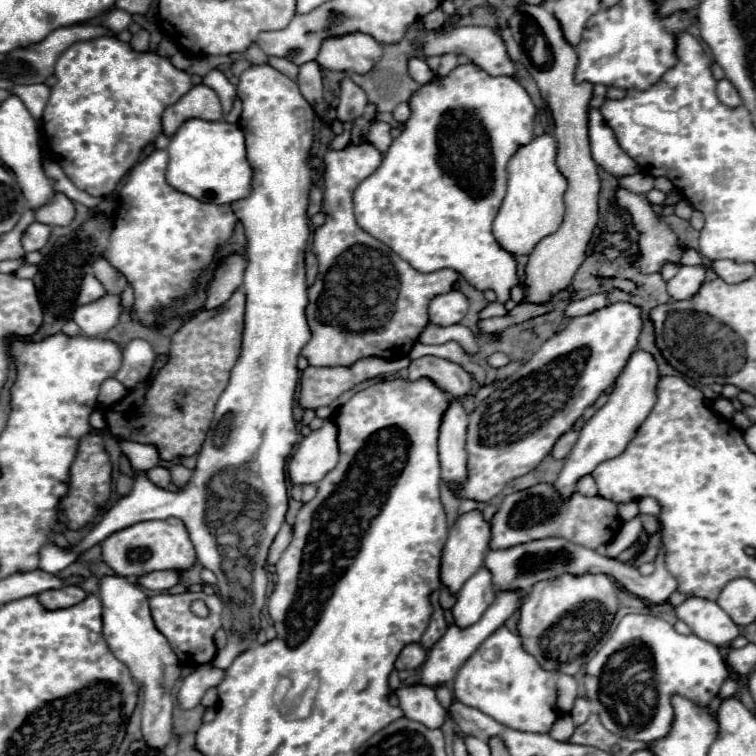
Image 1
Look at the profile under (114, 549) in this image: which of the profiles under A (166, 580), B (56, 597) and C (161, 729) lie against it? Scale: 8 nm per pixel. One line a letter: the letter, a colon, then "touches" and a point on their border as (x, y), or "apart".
A: touches (158, 570)
B: apart
C: touches (123, 576)

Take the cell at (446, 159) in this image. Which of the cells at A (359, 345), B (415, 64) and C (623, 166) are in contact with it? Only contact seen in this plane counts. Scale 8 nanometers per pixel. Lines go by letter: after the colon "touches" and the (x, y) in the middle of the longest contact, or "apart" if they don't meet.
A: touches (383, 242)
B: touches (429, 82)
C: apart

